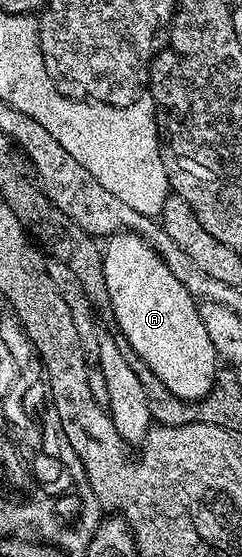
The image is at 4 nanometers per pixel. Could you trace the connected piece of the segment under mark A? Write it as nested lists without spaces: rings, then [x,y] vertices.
[[[116,233],[102,249],[102,274],[114,312],[112,321],[118,324],[117,332],[128,339],[132,351],[144,359],[160,383],[164,383],[172,395],[185,401],[200,401],[209,396],[220,369],[220,358],[212,347],[212,339],[208,339],[208,331],[204,331],[196,298],[188,292],[184,283],[180,283],[180,279],[176,279],[176,275],[172,275],[172,271],[168,271],[158,252],[134,233]]]

